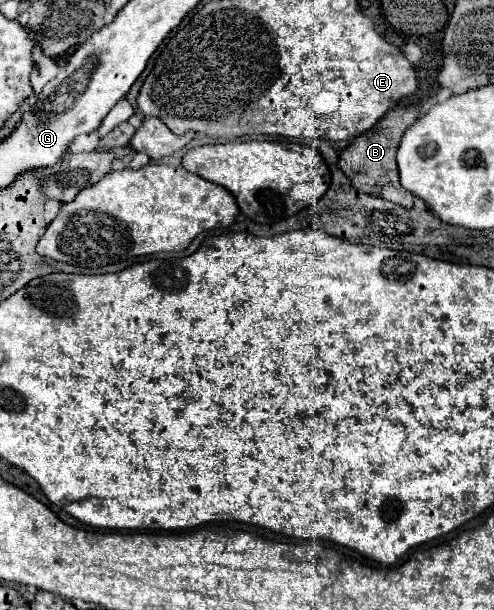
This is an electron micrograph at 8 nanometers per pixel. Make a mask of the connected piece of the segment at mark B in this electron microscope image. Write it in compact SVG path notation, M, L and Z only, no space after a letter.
M394 106L390 112L386 112L386 116L382 116L382 120L378 120L378 124L374 124L374 128L370 128L370 132L356 136L352 140L352 144L348 144L340 152L338 164L340 164L342 172L350 178L350 182L356 190L370 194L370 196L384 198L384 200L400 204L404 208L412 208L414 196L410 192L406 192L398 180L396 148L398 148L400 138L406 132L406 128L412 122L416 122L418 114L420 114L420 106Z

